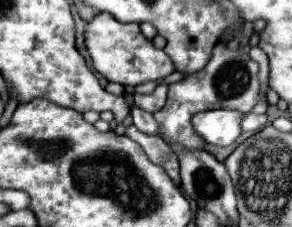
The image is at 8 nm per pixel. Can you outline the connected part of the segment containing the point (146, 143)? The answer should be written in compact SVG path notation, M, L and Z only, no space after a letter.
M130 125L130 127L126 129L126 135L128 135L130 139L134 139L134 141L146 151L146 155L152 159L152 163L162 165L162 167L168 171L168 175L172 177L172 181L174 181L176 185L180 185L178 157L176 157L176 153L170 149L170 145L164 143L164 139L160 139L160 135L146 135L146 133L138 131L134 125Z

